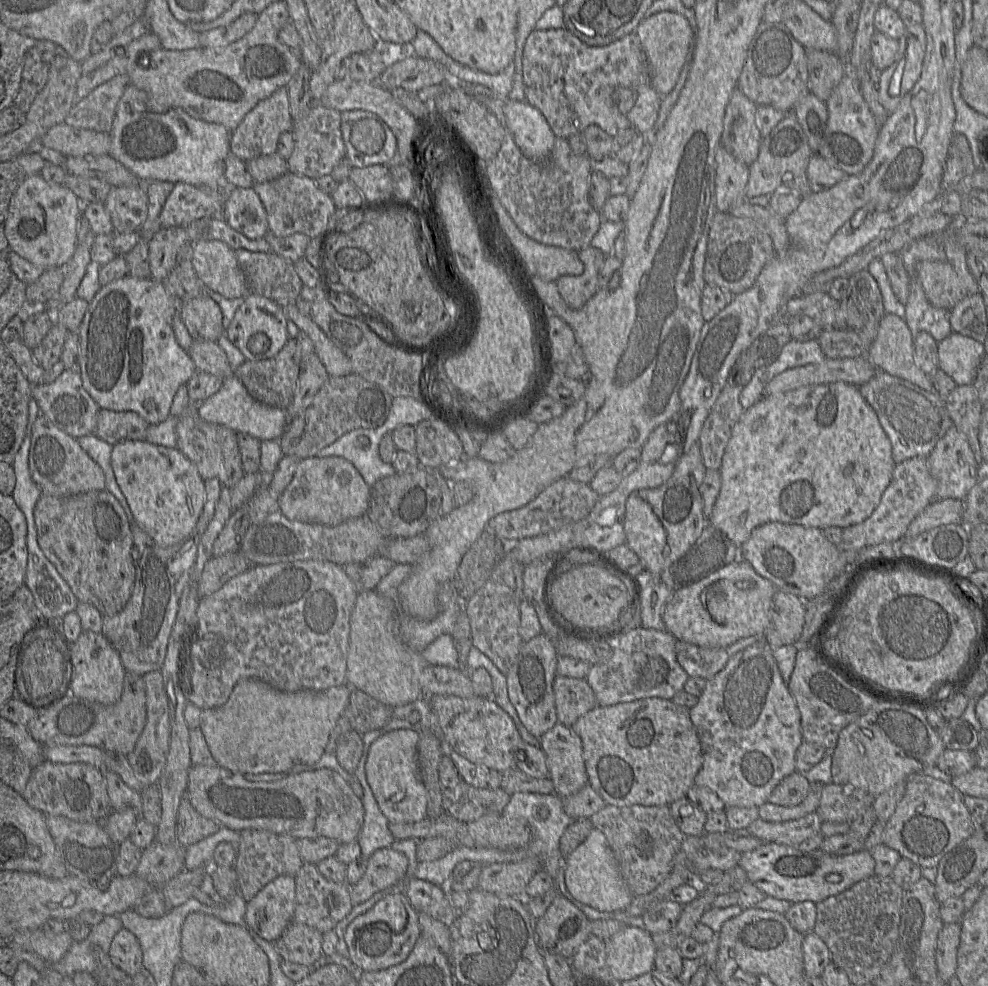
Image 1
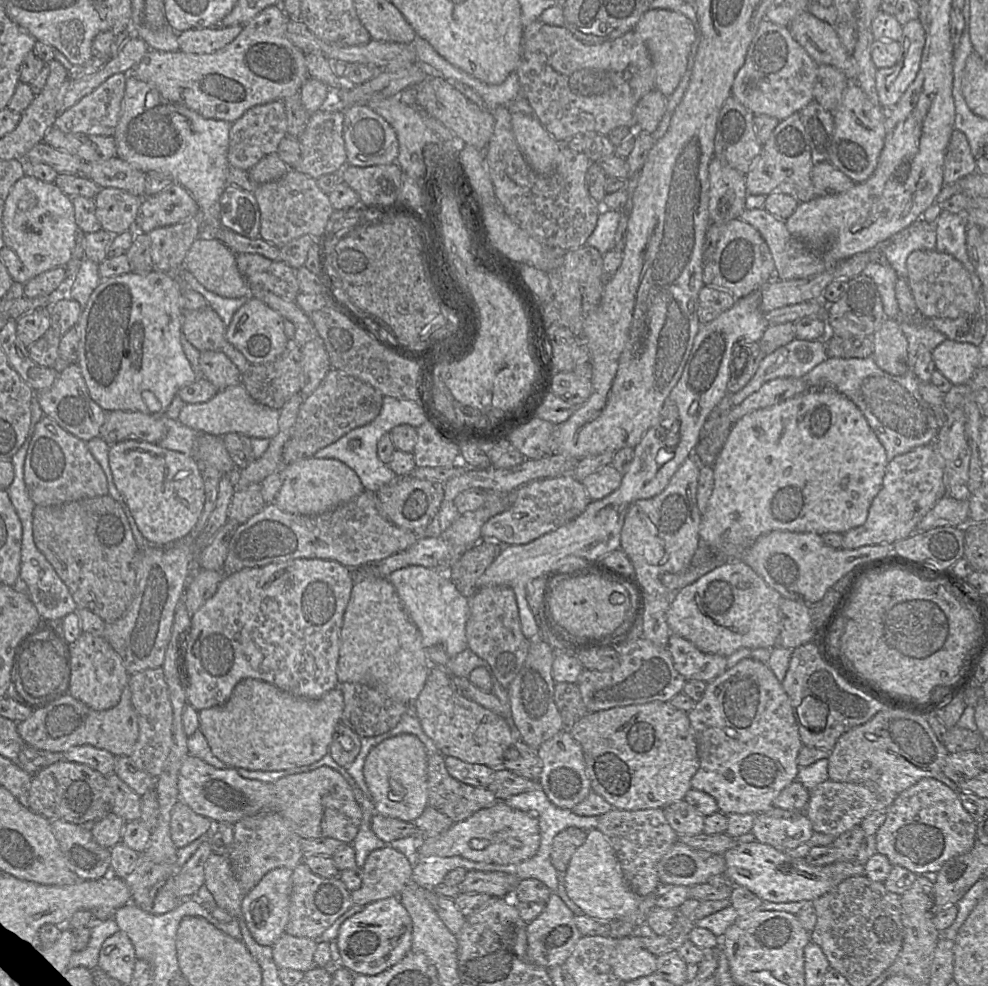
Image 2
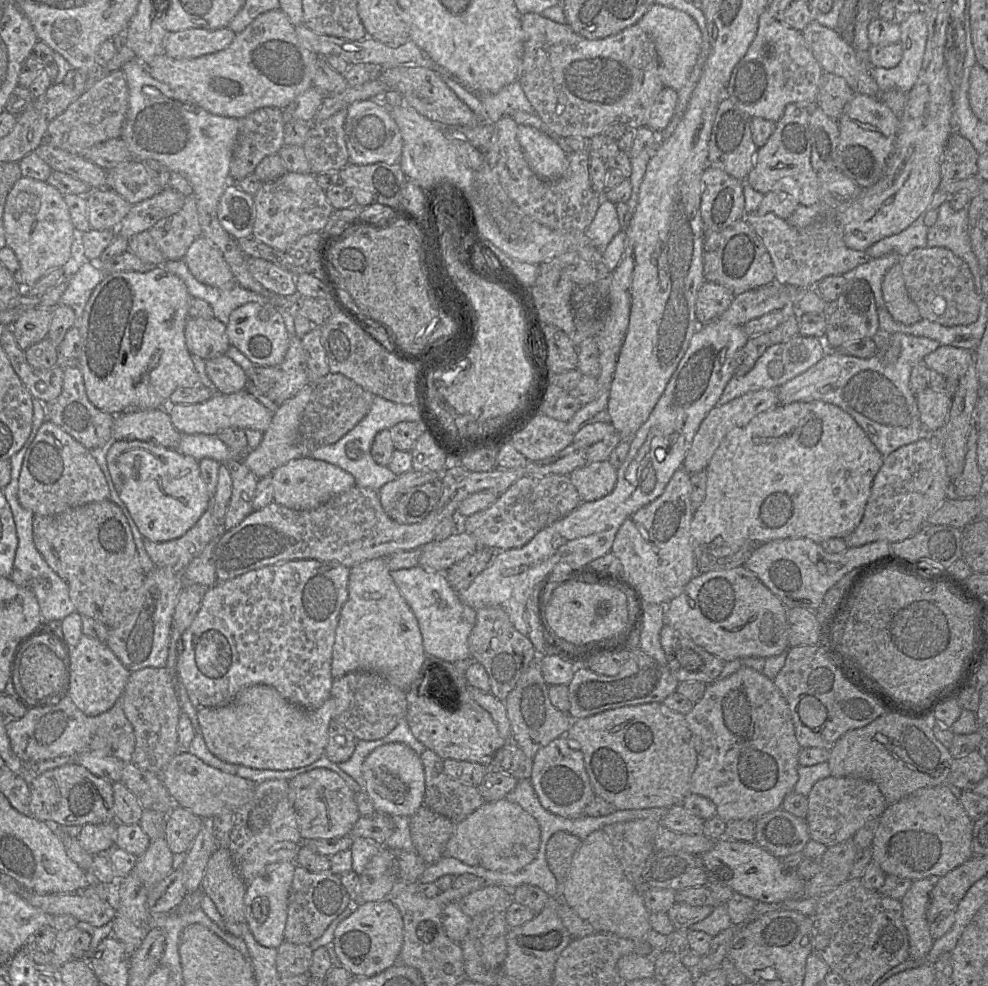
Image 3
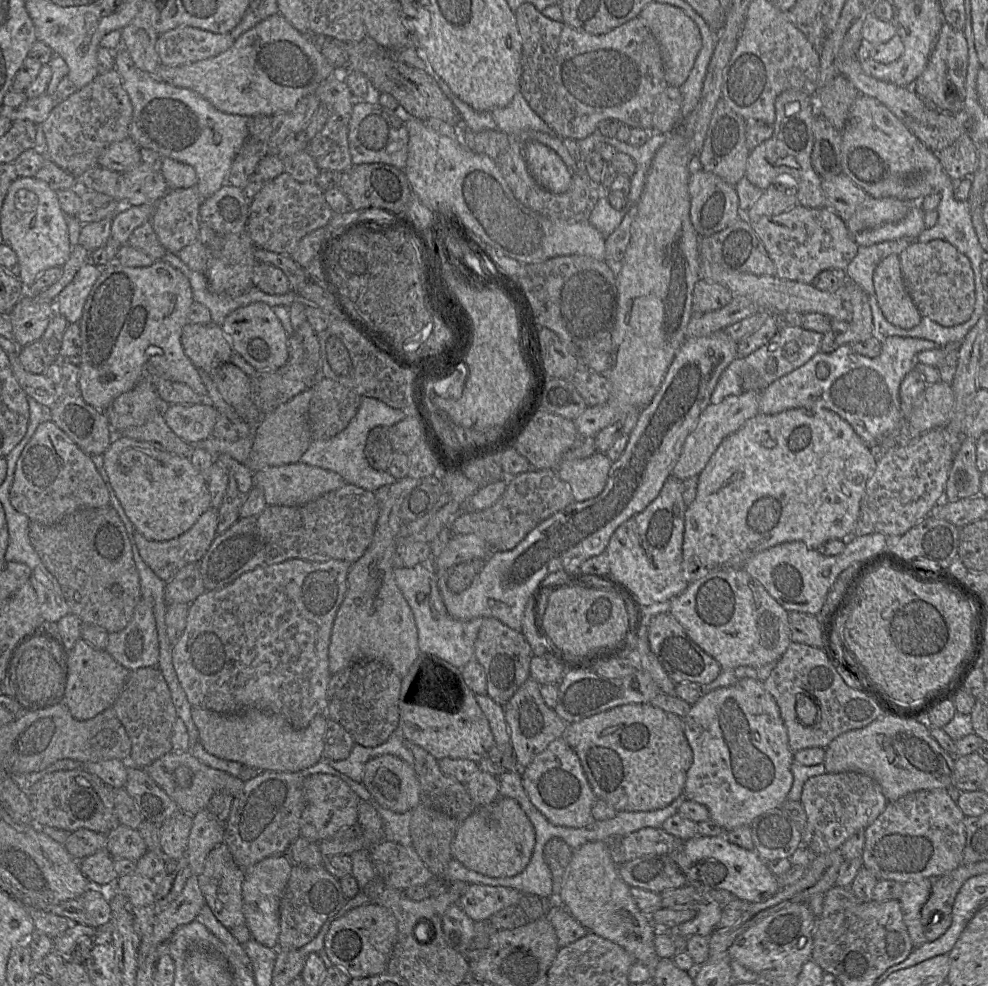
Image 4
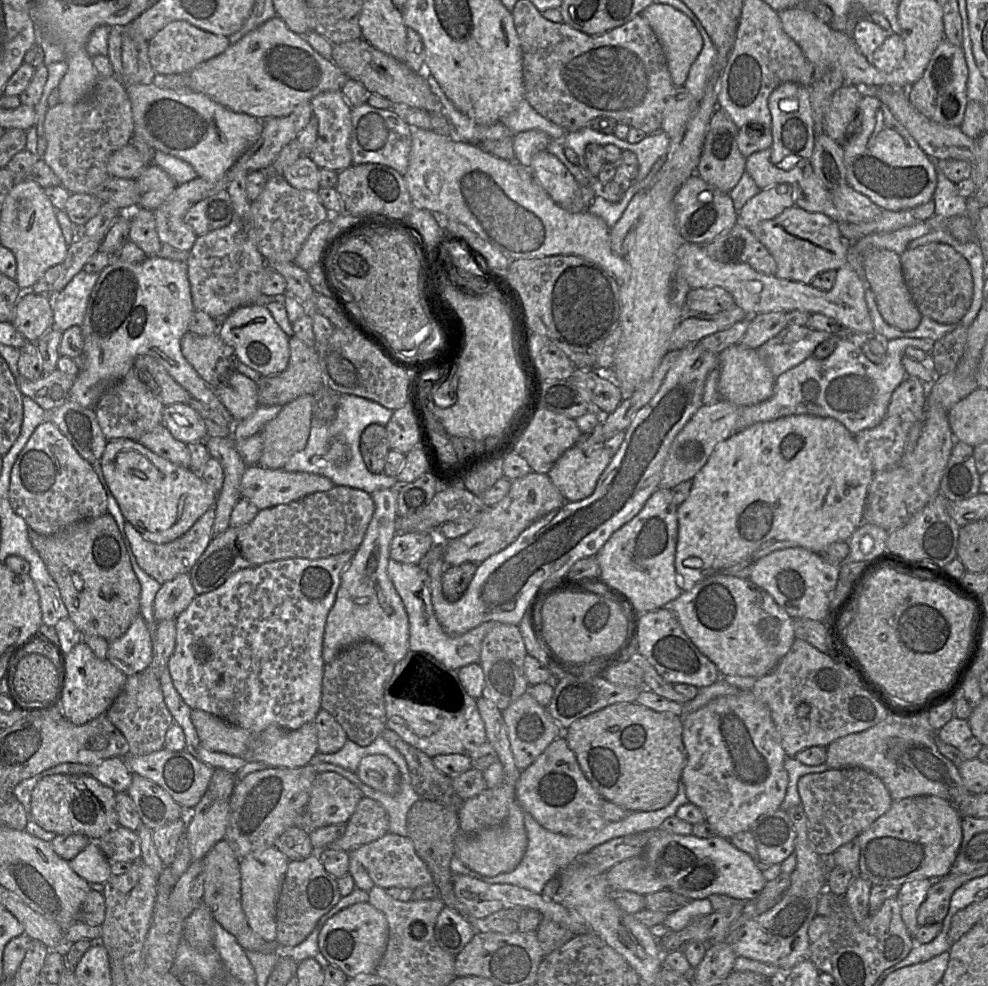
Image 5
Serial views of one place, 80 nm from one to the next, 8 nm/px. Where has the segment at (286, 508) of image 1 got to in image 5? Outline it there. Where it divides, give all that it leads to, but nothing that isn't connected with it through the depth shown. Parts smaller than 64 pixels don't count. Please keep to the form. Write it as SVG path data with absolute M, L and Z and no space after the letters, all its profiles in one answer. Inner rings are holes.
M257 464L247 466L240 482L240 495L262 510L290 503L311 493L328 491L334 486L331 479L320 474L290 472L283 468L268 469Z

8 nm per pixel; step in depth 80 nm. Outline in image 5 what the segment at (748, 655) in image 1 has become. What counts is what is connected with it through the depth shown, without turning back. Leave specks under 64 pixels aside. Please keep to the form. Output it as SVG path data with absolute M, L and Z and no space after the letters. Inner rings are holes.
M751 691L718 697L682 720L683 743L687 763L682 781L688 801L702 810L705 821L717 836L731 839L743 831L751 831L757 820L780 809L785 798L789 776L784 767L786 755L768 707Z

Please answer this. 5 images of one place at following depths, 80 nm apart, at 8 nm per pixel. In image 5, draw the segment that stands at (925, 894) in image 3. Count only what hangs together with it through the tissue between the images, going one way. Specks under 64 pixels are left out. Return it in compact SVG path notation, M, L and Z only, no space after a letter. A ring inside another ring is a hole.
M929 879L907 881L899 887L896 897L901 907L901 918L912 938L919 929L917 912L930 887Z

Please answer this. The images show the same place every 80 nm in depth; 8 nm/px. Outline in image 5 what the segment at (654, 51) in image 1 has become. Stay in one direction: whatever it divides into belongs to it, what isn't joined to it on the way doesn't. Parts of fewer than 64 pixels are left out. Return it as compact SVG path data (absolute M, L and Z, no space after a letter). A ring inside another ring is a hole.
M658 2L651 3L640 15L648 22L662 47L673 84L683 86L702 48L702 38L694 23L674 7Z

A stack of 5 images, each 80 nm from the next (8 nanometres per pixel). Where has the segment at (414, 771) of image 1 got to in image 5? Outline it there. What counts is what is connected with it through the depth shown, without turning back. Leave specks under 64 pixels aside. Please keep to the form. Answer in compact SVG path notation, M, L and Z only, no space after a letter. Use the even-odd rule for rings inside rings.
M375 754L363 758L356 773L362 782L379 792L395 795L399 791L400 771L385 755Z

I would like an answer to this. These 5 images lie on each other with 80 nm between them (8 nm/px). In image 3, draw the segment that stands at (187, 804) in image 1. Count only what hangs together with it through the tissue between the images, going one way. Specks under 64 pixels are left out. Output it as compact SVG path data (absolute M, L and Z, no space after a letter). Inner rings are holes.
M174 806L164 824L164 838L173 854L186 853L205 820L191 811Z

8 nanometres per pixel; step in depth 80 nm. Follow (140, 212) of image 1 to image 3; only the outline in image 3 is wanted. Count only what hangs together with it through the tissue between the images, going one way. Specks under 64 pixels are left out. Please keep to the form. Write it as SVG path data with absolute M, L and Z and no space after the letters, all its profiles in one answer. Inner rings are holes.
M111 188L93 189L87 196L88 219L92 229L112 229L117 235L117 228L122 219L127 215L131 204Z

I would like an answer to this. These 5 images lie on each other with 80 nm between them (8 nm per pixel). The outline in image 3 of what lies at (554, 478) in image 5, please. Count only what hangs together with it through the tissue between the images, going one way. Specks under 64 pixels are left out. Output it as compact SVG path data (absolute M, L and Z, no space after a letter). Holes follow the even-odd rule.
M608 460L593 462L575 469L569 478L581 502L595 501L613 491L617 481L617 469Z

